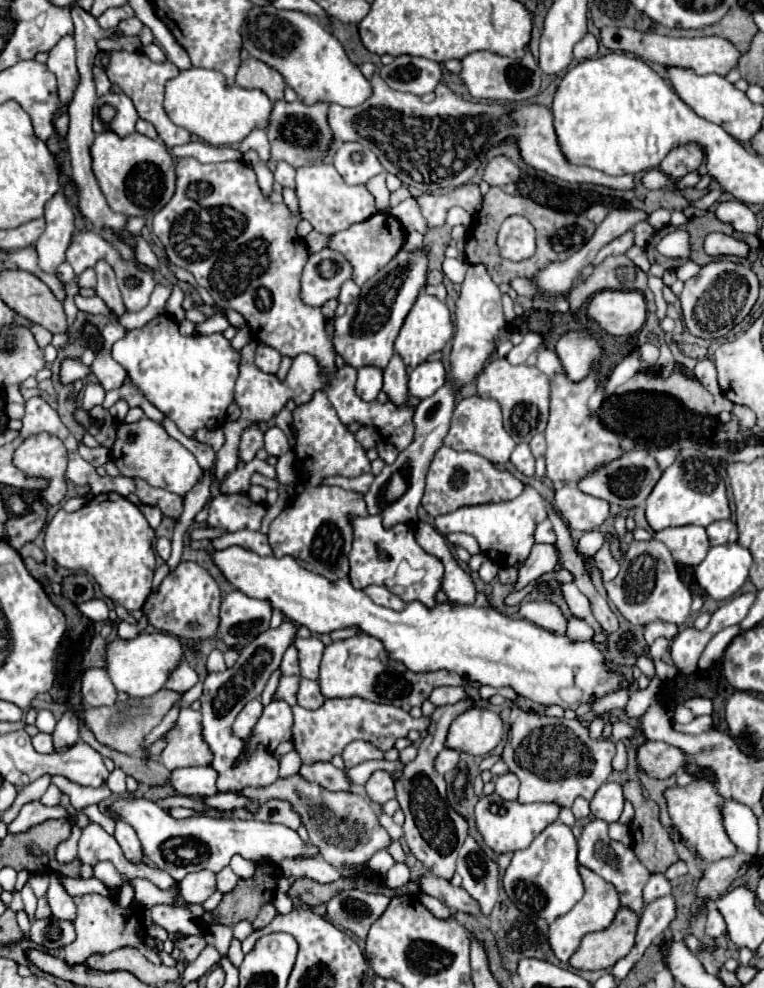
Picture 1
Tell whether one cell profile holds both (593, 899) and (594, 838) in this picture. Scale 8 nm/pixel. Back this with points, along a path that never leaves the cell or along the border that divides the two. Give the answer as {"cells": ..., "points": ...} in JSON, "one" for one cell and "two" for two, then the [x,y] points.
{"cells":"two","points":[[579,865],[589,868],[592,872],[598,874],[600,878],[612,884],[617,890],[621,907]]}

